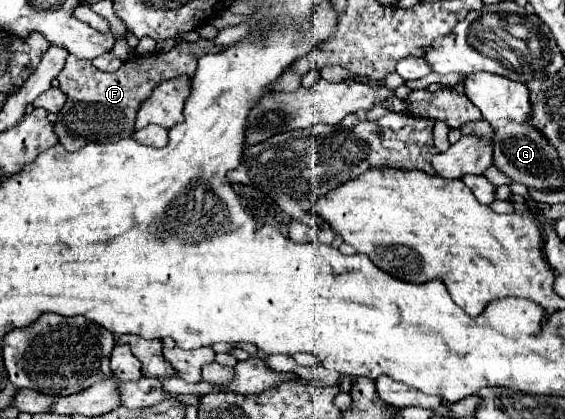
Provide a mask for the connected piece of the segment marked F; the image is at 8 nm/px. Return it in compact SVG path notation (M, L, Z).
M197 39L195 43L181 41L167 53L153 53L147 57L133 55L113 73L99 71L89 59L69 55L63 71L57 77L61 81L59 89L67 95L67 103L57 113L57 121L53 125L59 143L67 151L75 151L87 143L111 143L131 137L135 133L137 107L151 95L153 87L179 73L193 77L197 59L209 51L219 51L219 47L207 39Z

